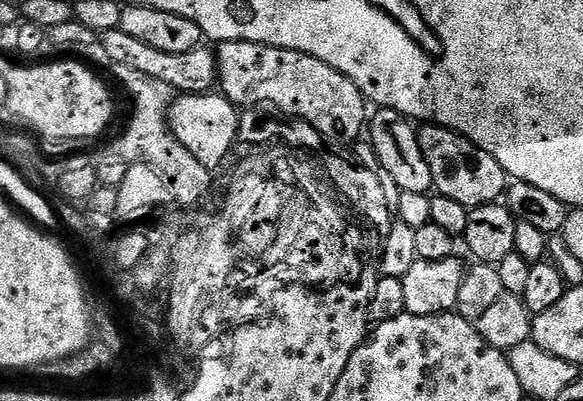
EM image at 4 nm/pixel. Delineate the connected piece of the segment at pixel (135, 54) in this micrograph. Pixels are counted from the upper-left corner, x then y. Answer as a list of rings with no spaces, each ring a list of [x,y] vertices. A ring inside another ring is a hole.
[[[111,29],[99,34],[99,48],[104,48],[104,53],[109,57],[112,65],[130,67],[134,71],[143,71],[153,79],[162,79],[162,83],[170,83],[170,87],[180,95],[189,93],[210,93],[217,88],[218,70],[216,68],[216,54],[210,48],[201,47],[194,51],[182,51],[182,55],[170,55],[170,51],[157,51],[147,43],[141,43],[126,35],[121,29]]]

